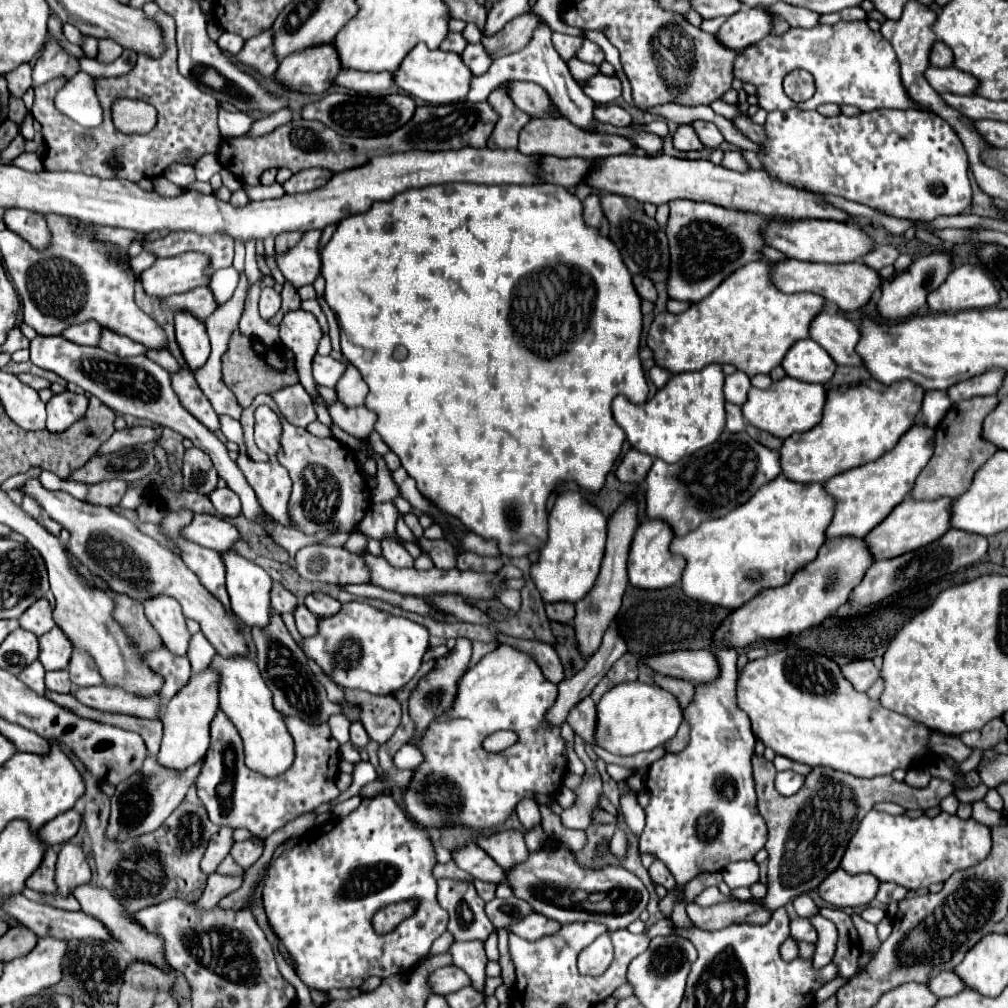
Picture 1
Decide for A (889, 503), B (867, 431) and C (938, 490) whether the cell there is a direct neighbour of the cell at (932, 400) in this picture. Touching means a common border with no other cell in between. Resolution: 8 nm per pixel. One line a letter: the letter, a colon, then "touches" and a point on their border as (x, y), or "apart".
A: touches (926, 425)
B: touches (921, 404)
C: touches (943, 416)

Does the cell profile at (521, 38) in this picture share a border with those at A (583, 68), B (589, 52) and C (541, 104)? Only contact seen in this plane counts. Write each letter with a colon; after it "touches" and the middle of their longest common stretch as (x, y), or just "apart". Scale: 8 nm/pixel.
A: apart
B: apart
C: apart

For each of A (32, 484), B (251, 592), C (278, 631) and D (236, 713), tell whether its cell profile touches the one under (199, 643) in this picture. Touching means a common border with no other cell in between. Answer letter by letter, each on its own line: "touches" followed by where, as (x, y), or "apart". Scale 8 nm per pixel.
A: touches (208, 640)
B: apart
C: apart
D: touches (210, 659)

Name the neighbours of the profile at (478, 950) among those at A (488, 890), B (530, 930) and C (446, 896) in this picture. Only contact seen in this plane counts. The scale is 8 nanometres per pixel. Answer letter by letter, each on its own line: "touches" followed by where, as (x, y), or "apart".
A: apart
B: apart
C: touches (470, 939)

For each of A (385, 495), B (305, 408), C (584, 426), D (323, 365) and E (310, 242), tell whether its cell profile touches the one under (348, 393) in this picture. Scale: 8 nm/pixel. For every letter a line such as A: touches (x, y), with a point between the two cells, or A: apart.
A: apart
B: apart
C: touches (362, 379)
D: touches (341, 375)
E: apart

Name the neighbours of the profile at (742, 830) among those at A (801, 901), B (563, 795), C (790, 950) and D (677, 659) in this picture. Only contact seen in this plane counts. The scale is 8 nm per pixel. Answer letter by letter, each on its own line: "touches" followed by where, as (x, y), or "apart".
A: apart
B: apart
C: apart
D: touches (720, 670)

